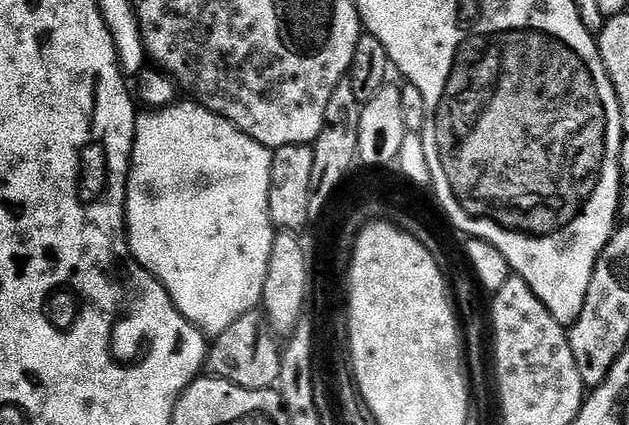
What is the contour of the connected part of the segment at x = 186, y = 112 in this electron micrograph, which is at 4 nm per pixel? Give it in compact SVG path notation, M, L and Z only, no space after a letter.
M177 100L170 106L149 109L148 114L141 113L136 120L136 135L132 145L132 163L128 165L128 195L124 205L124 221L128 232L128 248L135 265L146 268L166 288L170 300L186 316L190 324L194 324L206 336L215 336L226 332L234 320L261 305L266 284L266 272L270 264L270 252L274 227L270 220L268 201L270 200L270 164L272 153L267 146L258 144L246 132L242 132L230 120L210 112L195 100Z

